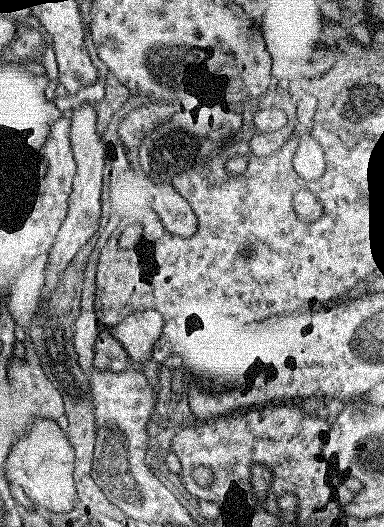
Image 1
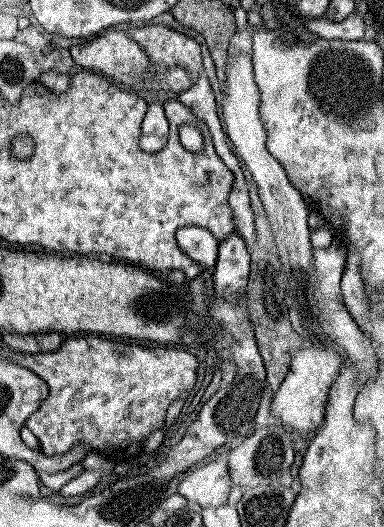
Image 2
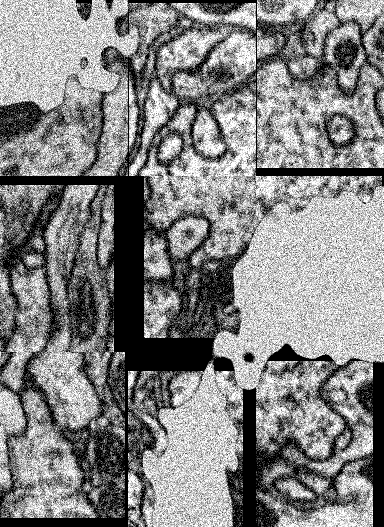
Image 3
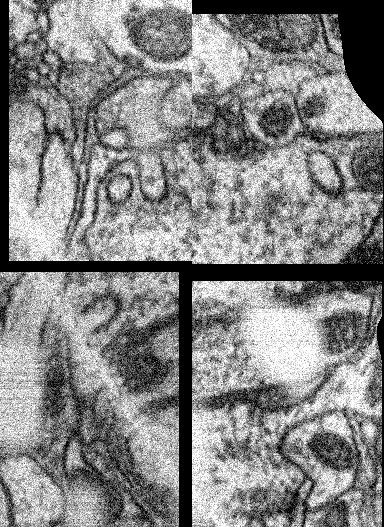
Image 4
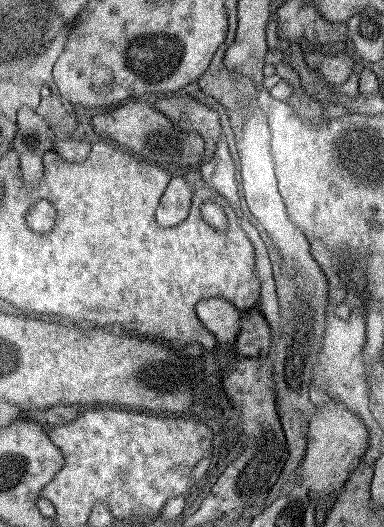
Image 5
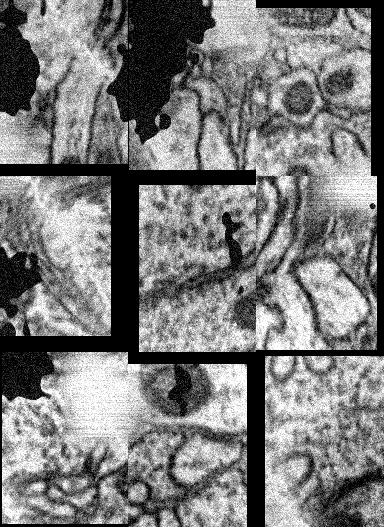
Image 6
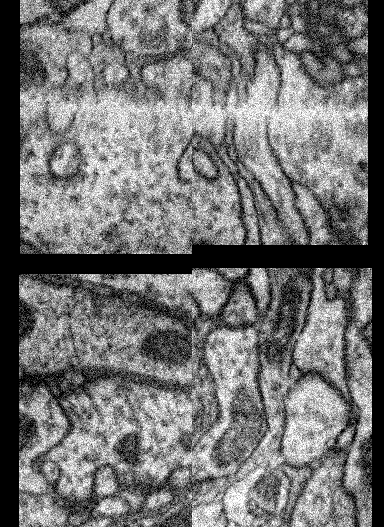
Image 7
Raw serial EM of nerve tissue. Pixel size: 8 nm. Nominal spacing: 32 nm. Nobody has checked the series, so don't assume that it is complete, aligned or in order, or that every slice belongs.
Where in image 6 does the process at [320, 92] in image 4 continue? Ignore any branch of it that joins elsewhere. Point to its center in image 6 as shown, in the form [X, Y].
[361, 80]

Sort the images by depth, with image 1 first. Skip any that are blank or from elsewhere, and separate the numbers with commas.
1, 7, 5, 3, 2, 6, 4

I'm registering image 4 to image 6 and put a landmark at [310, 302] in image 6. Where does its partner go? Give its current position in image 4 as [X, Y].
[5, 495]

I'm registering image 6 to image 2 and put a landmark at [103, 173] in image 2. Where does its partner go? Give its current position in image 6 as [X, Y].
[375, 387]

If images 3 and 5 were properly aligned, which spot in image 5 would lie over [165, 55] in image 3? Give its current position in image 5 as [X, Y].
[211, 120]

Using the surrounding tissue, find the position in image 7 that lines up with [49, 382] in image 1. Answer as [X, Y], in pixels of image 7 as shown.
[302, 331]

